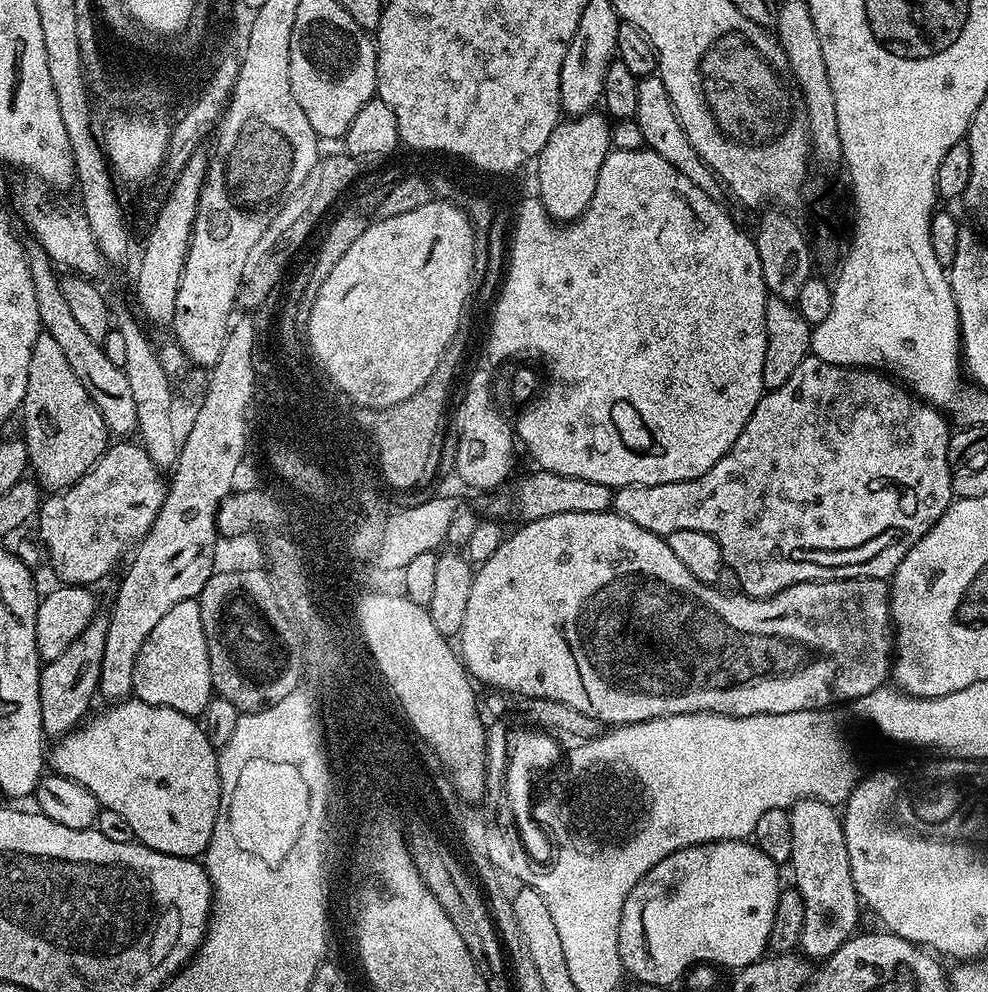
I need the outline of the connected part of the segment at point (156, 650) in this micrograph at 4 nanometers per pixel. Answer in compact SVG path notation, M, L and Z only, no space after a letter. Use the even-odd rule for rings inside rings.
M199 599L178 602L178 606L166 610L158 626L150 630L150 638L142 642L142 650L136 659L132 690L135 699L147 704L173 708L193 718L203 713L214 693Z

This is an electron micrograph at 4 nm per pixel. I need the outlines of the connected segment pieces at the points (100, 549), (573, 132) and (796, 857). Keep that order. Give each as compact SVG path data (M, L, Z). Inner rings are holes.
M112 442L100 455L98 462L78 482L65 488L59 494L52 494L41 503L38 513L40 536L44 539L44 548L48 551L48 560L56 571L56 576L64 586L96 586L96 583L115 566L120 555L127 550L128 544L135 546L154 526L154 518L164 502L166 480L161 469L156 467L139 442Z
M599 111L564 118L556 125L546 146L542 146L539 156L534 160L536 184L540 187L538 197L553 221L574 221L590 206L590 198L594 198L598 170L602 170L602 162L609 151L610 124Z
M815 798L796 801L788 812L788 817L790 818L790 834L794 834L790 869L792 868L792 876L796 879L794 887L802 898L805 910L798 948L809 961L823 962L834 955L847 940L852 939L857 931L856 923L860 920L860 908L862 912L862 901L856 895L854 878L850 874L850 858L846 854L844 821L841 813L833 805Z

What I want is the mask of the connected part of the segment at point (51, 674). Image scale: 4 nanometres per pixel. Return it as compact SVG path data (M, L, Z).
M97 614L82 634L62 653L62 658L47 661L40 669L40 705L42 726L48 738L59 738L71 732L89 715L92 699L97 699L102 674L102 654L106 651L107 615Z

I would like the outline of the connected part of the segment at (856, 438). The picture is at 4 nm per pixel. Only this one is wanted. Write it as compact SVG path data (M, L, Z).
M810 354L800 363L798 370L794 370L794 374L790 374L790 378L786 378L786 382L782 382L782 386L765 391L764 397L761 398L754 410L754 414L750 414L742 434L738 434L734 446L730 446L728 453L718 462L714 462L714 466L710 466L710 470L706 470L706 474L686 482L670 482L649 488L641 484L617 488L612 494L611 511L617 512L622 518L630 518L630 522L634 522L634 526L642 526L642 530L650 530L665 538L674 534L674 530L702 530L702 534L710 534L716 539L722 550L725 569L736 575L736 580L740 583L739 591L745 596L753 596L755 600L764 600L790 586L811 580L857 580L858 578L888 580L896 570L894 558L890 554L886 554L888 560L884 560L884 562L888 562L886 566L889 570L886 568L880 570L880 566L876 566L878 570L874 568L872 572L864 572L864 564L862 564L858 570L852 568L844 574L840 574L840 570L834 572L832 558L826 560L826 556L822 556L824 568L818 568L818 554L870 556L876 550L880 550L888 542L888 536L896 534L896 530L906 530L912 526L912 536L914 536L914 530L916 530L916 534L925 536L936 525L938 518L942 518L942 514L954 499L952 495L953 471L948 464L950 427L948 428L947 422L943 419L947 420L932 405L925 404L911 391L901 387L895 379L889 378L879 371L867 368L839 368L836 364L822 362L818 357Z

